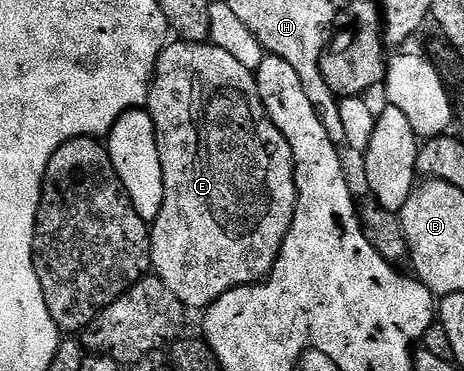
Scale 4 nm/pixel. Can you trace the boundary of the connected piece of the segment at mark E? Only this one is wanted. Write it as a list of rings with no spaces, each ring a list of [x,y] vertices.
[[[171,42],[164,47],[159,61],[155,64],[155,75],[151,81],[151,92],[147,95],[146,112],[153,118],[155,137],[157,138],[157,154],[161,154],[161,170],[165,178],[165,202],[161,206],[161,214],[150,225],[151,229],[151,266],[154,275],[158,276],[173,294],[182,302],[184,309],[199,308],[206,310],[210,304],[217,302],[221,294],[230,288],[243,288],[247,284],[257,284],[267,279],[275,269],[281,246],[291,229],[295,217],[297,190],[295,189],[295,159],[289,142],[277,130],[277,126],[269,118],[267,108],[259,93],[252,69],[241,66],[233,54],[221,50],[210,42],[205,44],[188,44]]]

